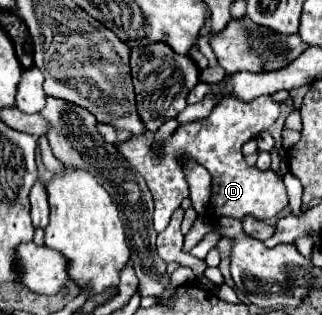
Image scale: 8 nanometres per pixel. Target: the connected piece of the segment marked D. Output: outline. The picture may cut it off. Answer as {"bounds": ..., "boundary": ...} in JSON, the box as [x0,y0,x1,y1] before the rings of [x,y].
{"bounds":[119,96,287,232],"boundary":[[[259,96],[253,102],[241,102],[237,98],[223,98],[213,112],[199,122],[189,122],[179,126],[165,142],[161,152],[153,152],[153,140],[147,134],[131,136],[125,142],[119,142],[119,152],[127,158],[127,162],[141,172],[145,178],[153,200],[155,200],[155,230],[163,232],[171,220],[171,214],[181,206],[183,198],[189,196],[189,186],[185,182],[183,164],[185,160],[193,160],[205,166],[213,180],[211,204],[213,204],[213,218],[231,216],[243,220],[245,216],[255,216],[259,220],[269,220],[277,216],[287,204],[287,192],[283,182],[275,176],[272,169],[257,170],[249,166],[241,154],[241,146],[255,138],[259,132],[267,130],[279,116],[279,102],[273,96]]]}

